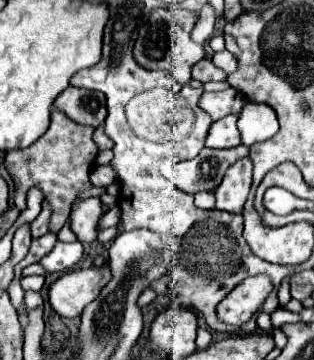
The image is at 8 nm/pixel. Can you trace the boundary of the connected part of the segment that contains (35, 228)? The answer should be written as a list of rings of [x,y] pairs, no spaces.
[[[42,205],[42,213],[30,223],[32,237],[42,237],[48,233],[48,217],[50,217],[50,209],[48,209],[48,205]]]

